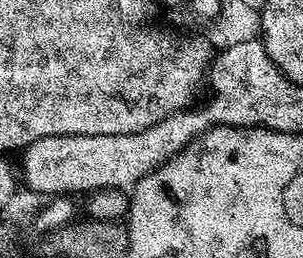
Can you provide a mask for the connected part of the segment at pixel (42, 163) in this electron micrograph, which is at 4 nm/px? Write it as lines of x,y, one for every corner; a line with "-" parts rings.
256,39
249,42
242,42
229,46
225,49
220,49
217,53
218,56
214,60
212,66
210,64
207,72
207,86
210,86
211,90
209,96
206,98
205,102
198,106
198,104
192,105
189,108
183,109
181,111
175,111
173,114
167,118
163,118
161,122
154,123
153,126
149,127
148,130
141,130
135,134
115,134
115,135
50,135
49,138
41,138
37,141
31,143
27,148
22,151
21,156
23,156
23,172
21,168
21,178
23,178
28,186
28,188
37,193
45,194
44,196
52,195
74,195
75,192
87,192
86,194
94,193
98,190
121,190
124,192
130,191
134,188
135,184
141,180
141,178
148,176
149,173
155,172
156,169
162,167
167,161
174,159
183,149
189,147
192,142
199,136
203,136
204,133
210,131
212,128
218,127
233,127
233,128
270,128
277,126
277,96
273,98
273,92
281,92
281,86
283,86
283,74
280,72
279,68
269,58
268,52
265,50
262,41

